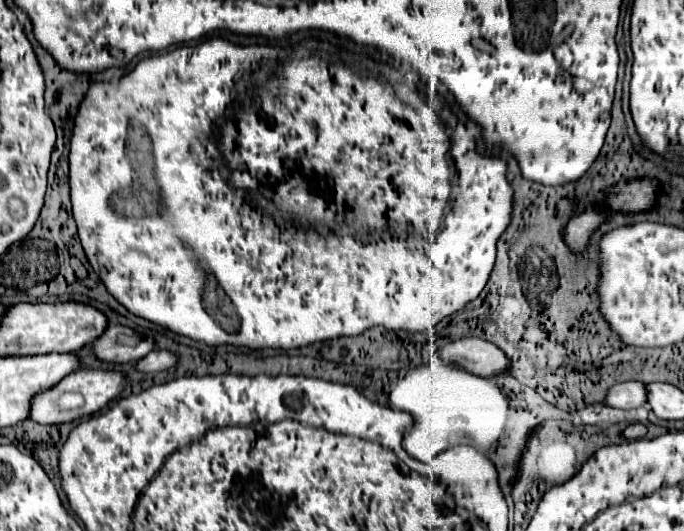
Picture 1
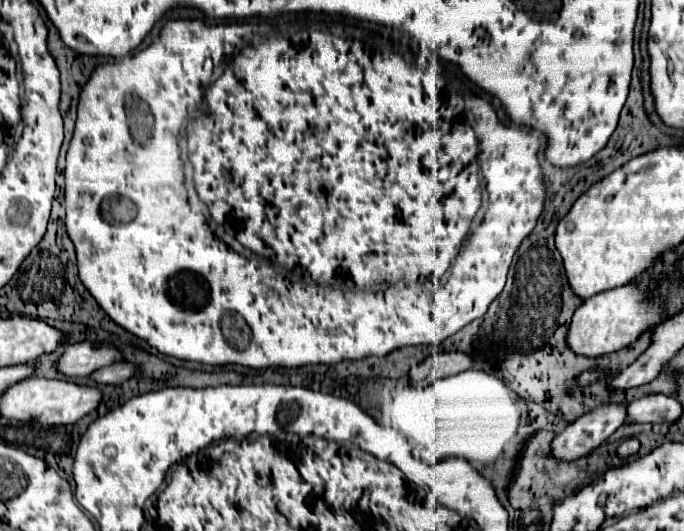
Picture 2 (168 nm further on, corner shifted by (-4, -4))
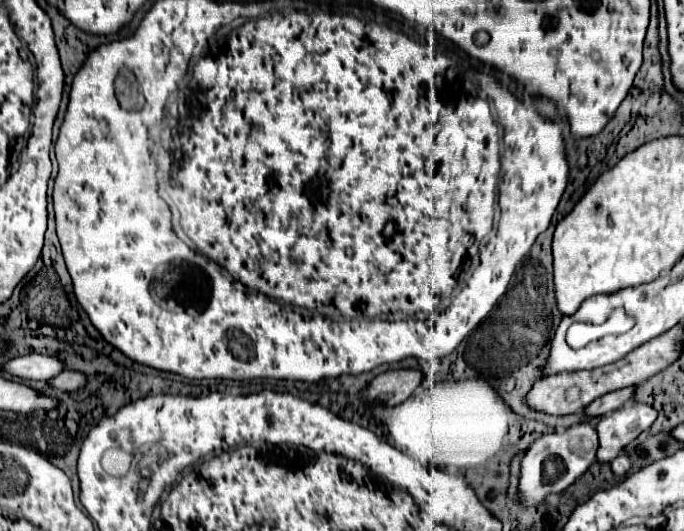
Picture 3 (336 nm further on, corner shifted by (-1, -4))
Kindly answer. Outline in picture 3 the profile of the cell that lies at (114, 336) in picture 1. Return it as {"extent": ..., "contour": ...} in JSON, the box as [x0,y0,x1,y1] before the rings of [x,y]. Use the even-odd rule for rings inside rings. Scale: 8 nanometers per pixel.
{"extent":[2,353,64,379],"contour":[[[30,353],[24,357],[14,357],[2,365],[2,371],[20,377],[20,379],[50,379],[52,375],[58,375],[64,369],[64,365],[56,357]]]}

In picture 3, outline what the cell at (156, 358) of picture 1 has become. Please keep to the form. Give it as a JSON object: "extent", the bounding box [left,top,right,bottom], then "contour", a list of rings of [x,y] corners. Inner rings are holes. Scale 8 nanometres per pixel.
{"extent":[48,371,84,391],"contour":[[[62,371],[56,377],[48,379],[48,385],[52,389],[60,389],[60,391],[76,391],[84,385],[84,377],[82,377],[82,373],[76,373],[76,371]]]}

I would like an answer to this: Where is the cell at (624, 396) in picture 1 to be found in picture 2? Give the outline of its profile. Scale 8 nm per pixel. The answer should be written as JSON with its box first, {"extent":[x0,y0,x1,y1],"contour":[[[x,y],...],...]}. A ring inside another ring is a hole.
{"extent":[551,403,627,461],"contour":[[[605,403],[555,435],[551,453],[563,461],[575,461],[589,455],[617,427],[627,421],[627,403]]]}

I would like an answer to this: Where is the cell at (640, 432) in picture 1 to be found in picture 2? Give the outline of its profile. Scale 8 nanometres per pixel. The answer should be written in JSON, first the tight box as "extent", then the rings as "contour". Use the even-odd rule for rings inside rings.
{"extent":[617,437,639,457],"contour":[[[635,437],[625,439],[625,441],[619,445],[619,449],[617,449],[617,453],[619,453],[621,457],[631,457],[631,455],[635,455],[637,451],[639,451],[639,441],[637,441]]]}

